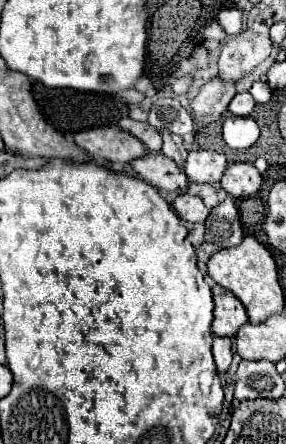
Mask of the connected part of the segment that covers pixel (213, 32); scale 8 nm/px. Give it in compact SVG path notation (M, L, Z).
M212 21L209 26L204 30L204 39L213 39L217 41L224 40L227 37L224 29L218 24L217 21Z

